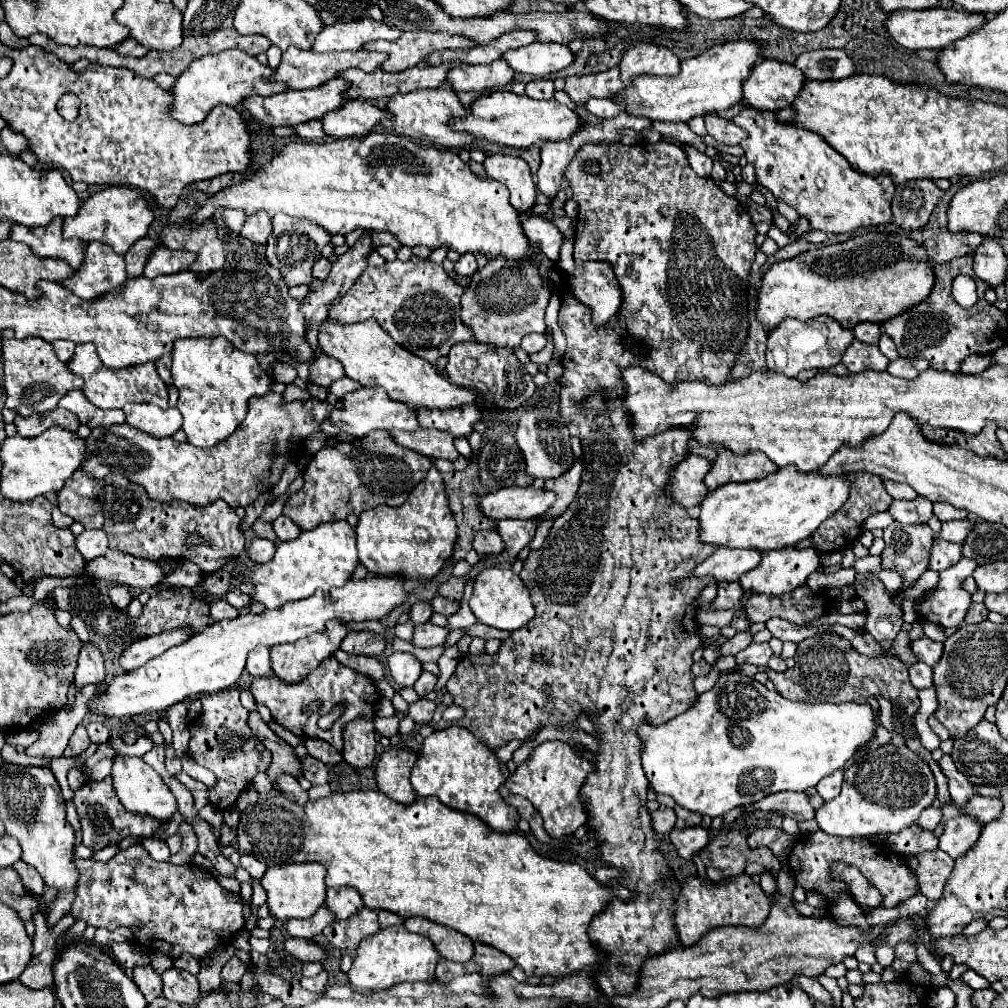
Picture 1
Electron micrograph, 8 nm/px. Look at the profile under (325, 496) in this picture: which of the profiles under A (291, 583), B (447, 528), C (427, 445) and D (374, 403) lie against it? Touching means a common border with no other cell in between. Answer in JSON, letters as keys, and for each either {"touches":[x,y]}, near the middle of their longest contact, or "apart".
{"A":{"touches":[321,523]},"B":{"touches":[403,501]},"C":{"touches":[408,448]},"D":{"touches":[373,430]}}

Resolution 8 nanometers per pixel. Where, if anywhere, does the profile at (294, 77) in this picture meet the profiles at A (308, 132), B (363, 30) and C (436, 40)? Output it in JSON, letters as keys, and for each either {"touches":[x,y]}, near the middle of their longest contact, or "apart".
{"A":"apart","B":{"touches":[335,51]},"C":{"touches":[377,51]}}

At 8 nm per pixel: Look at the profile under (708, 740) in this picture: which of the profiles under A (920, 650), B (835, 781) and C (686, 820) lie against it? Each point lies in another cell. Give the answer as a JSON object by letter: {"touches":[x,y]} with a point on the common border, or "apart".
{"A":"apart","B":{"touches":[827,775]},"C":{"touches":[689,809]}}

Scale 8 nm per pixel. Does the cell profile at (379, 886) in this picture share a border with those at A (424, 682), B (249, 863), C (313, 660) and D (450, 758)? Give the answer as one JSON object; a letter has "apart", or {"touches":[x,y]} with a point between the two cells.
{"A":"apart","B":{"touches":[255,858]},"C":"apart","D":{"touches":[466,812]}}

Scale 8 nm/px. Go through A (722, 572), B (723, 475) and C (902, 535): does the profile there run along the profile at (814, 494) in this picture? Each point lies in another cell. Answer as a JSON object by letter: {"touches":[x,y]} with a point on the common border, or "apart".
{"A":{"touches":[740,548]},"B":{"touches":[744,479]},"C":"apart"}

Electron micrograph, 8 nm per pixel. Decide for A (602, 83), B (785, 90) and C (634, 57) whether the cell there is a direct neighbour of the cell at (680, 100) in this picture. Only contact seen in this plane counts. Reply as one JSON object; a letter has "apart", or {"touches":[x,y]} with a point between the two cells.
{"A":{"touches":[618,92]},"B":{"touches":[747,76]},"C":{"touches":[655,74]}}

